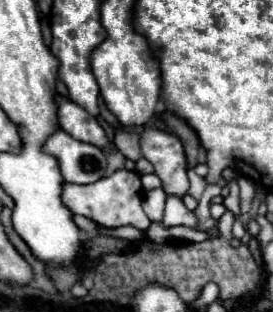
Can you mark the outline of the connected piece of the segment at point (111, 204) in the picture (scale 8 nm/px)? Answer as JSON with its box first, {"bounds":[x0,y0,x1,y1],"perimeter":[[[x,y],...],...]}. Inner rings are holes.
{"bounds":[61,170,151,232],"perimeter":[[[117,170],[107,178],[101,178],[99,182],[93,184],[63,184],[63,192],[61,192],[61,202],[73,212],[73,214],[81,214],[105,228],[119,228],[119,226],[133,226],[141,232],[147,232],[151,220],[147,218],[147,214],[141,208],[143,202],[143,192],[141,192],[141,180],[137,172],[129,172],[129,170]]]}

